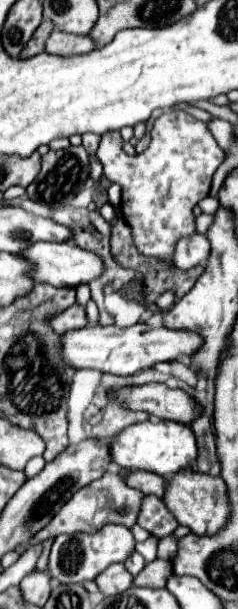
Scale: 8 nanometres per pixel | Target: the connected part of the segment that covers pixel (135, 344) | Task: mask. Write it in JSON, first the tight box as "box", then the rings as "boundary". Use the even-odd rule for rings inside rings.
{"box":[60,323,202,375],"boundary":[[[136,323],[132,327],[84,327],[72,329],[60,337],[62,343],[62,359],[72,369],[96,369],[112,375],[134,375],[142,369],[152,367],[160,361],[172,361],[178,355],[192,355],[202,345],[202,339],[196,333],[180,333],[168,327],[152,329],[146,323]]]}

